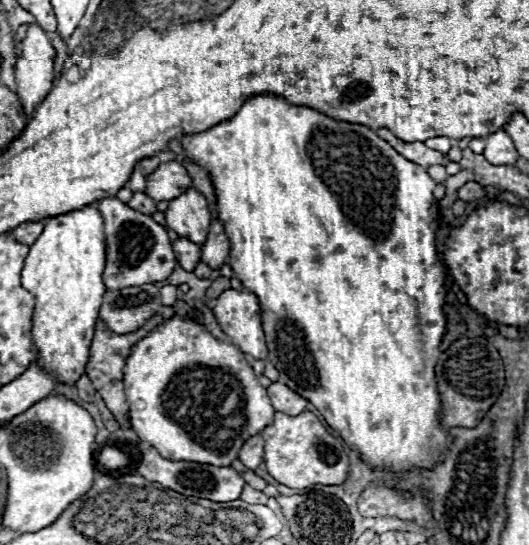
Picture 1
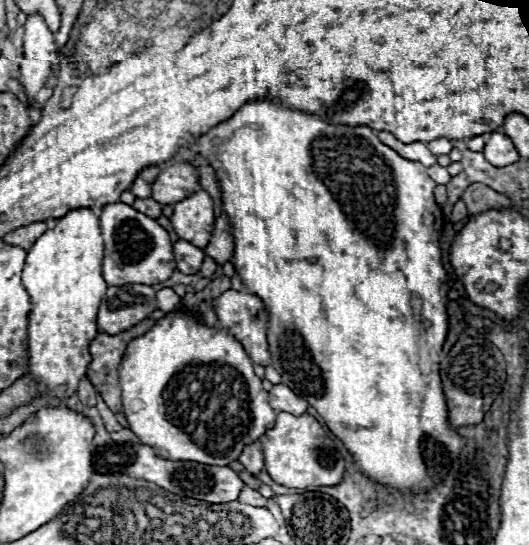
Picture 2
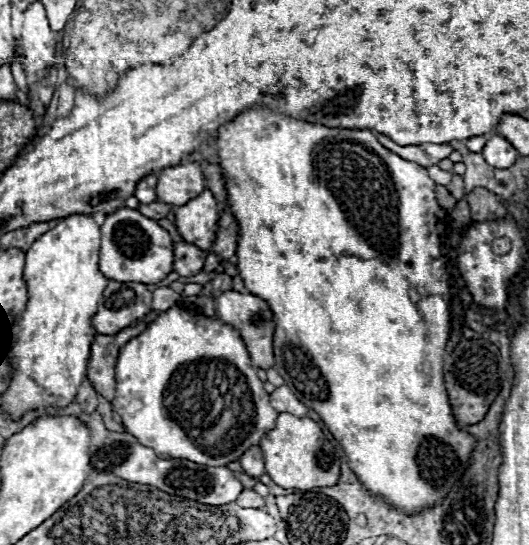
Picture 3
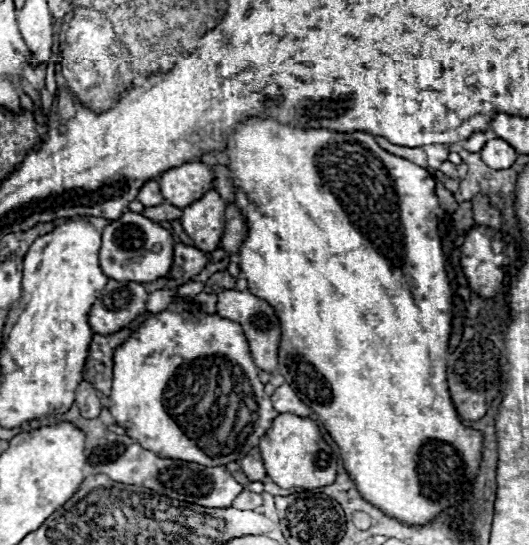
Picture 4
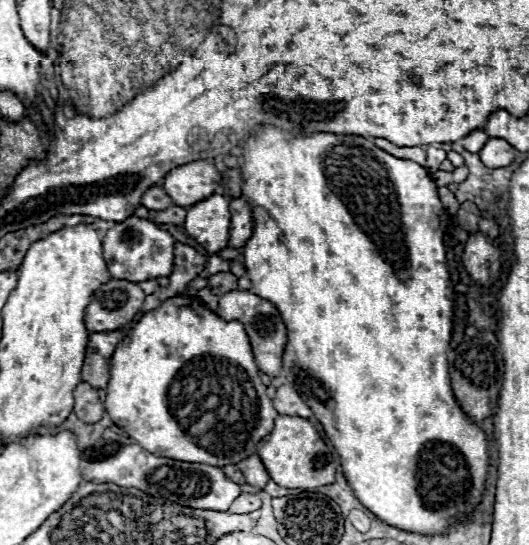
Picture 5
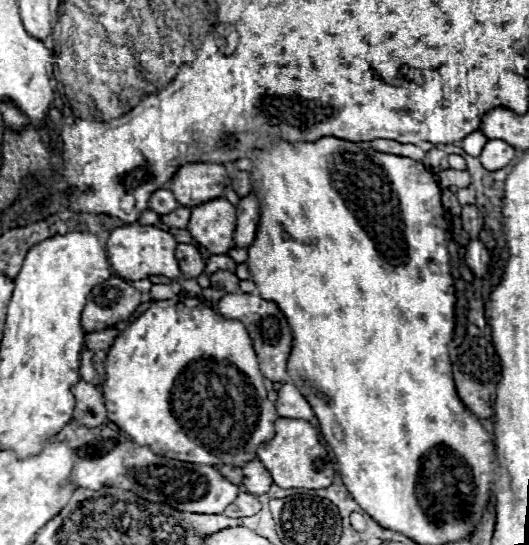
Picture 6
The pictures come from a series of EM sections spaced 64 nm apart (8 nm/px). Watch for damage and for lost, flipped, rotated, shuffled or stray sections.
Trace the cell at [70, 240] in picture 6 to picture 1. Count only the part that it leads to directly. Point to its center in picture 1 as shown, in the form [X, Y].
[65, 270]

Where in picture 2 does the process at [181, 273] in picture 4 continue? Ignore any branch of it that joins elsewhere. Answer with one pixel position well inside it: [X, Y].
[189, 258]

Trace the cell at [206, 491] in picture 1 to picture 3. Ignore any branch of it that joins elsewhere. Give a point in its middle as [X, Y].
[208, 485]

